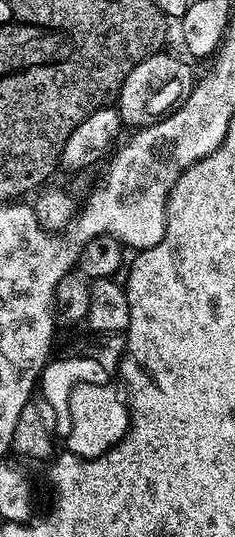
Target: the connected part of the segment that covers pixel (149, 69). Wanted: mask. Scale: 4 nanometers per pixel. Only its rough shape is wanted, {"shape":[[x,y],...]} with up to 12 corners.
{"shape":[[150,55],[121,85],[131,129],[181,109],[197,75],[175,55]]}

